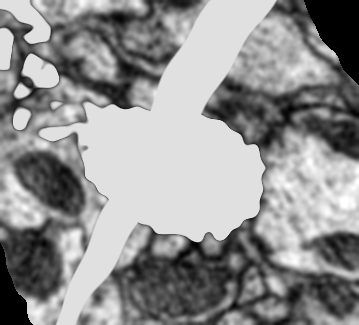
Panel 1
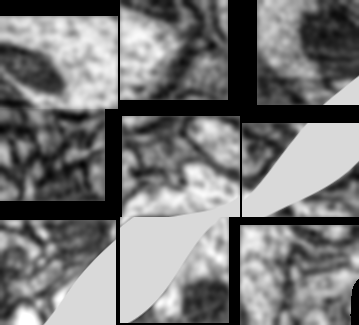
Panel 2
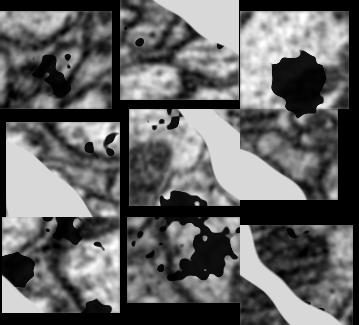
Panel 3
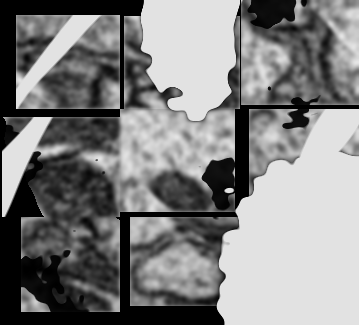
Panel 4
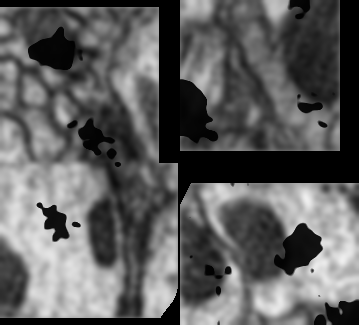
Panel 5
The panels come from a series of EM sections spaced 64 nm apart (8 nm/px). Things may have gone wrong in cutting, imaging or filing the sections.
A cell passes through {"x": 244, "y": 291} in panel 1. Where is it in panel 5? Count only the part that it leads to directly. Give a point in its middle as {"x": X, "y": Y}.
{"x": 79, "y": 88}

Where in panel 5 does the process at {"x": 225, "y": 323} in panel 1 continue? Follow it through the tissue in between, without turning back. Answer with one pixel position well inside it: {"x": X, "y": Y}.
{"x": 32, "y": 92}

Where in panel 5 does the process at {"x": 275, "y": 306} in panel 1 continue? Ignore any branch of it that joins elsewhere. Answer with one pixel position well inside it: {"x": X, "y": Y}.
{"x": 64, "y": 110}

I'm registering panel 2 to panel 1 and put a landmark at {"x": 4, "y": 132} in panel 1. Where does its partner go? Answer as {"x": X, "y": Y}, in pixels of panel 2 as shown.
{"x": 264, "y": 309}

